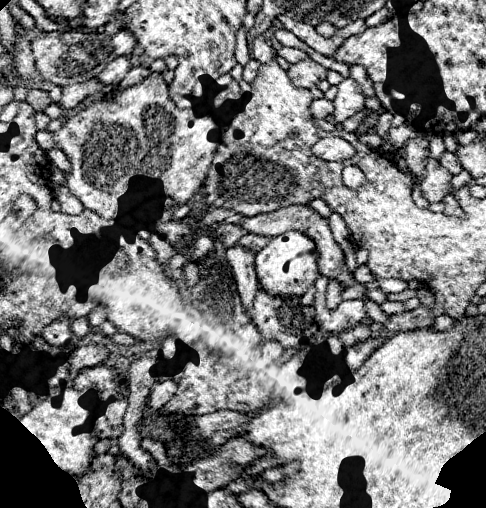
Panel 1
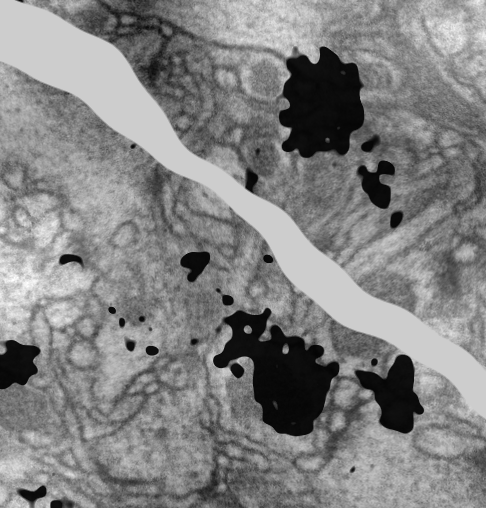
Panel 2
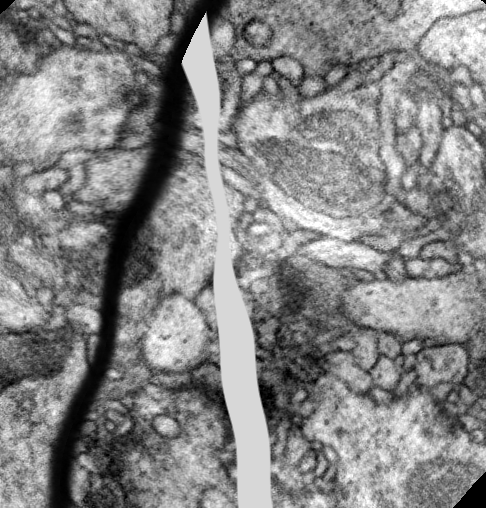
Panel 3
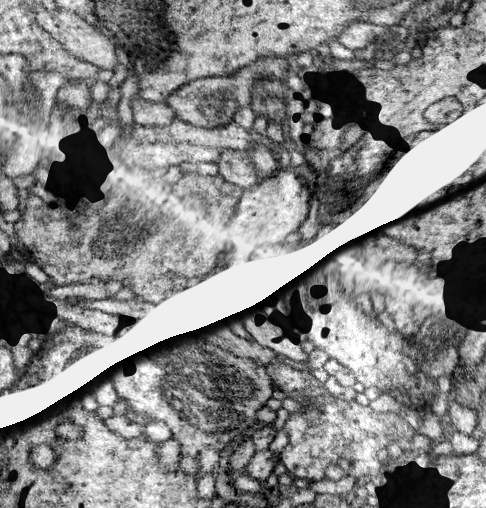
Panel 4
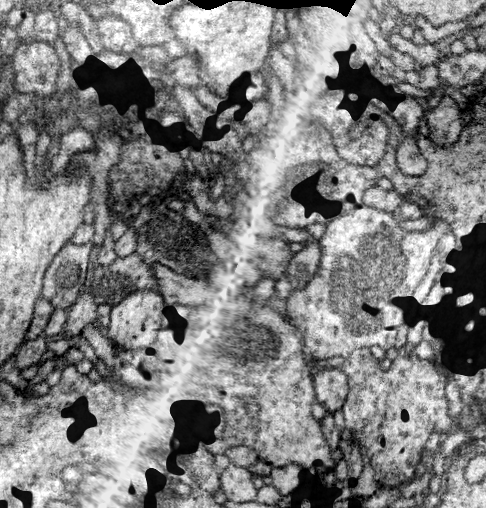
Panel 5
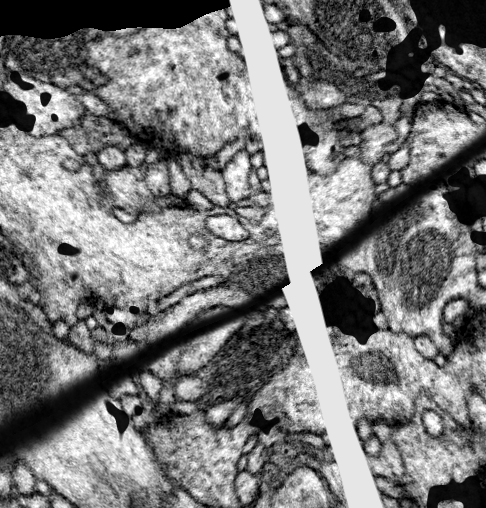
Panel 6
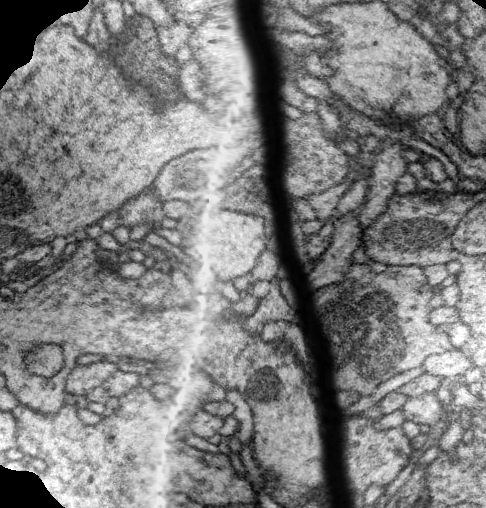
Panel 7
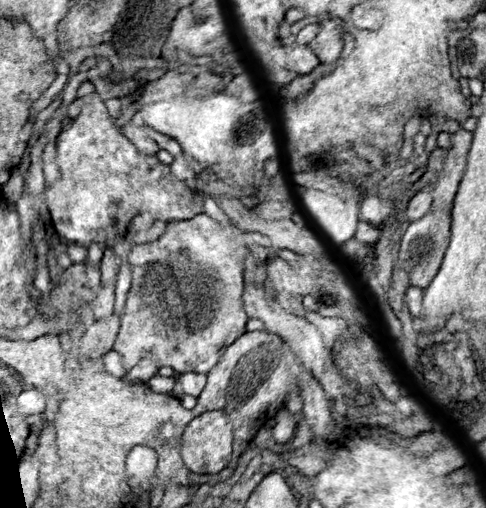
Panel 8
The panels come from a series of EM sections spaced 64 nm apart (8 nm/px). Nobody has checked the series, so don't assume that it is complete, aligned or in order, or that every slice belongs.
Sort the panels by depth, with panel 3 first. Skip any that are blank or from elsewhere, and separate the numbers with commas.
3, 4, 7, 8, 2, 5, 1, 6

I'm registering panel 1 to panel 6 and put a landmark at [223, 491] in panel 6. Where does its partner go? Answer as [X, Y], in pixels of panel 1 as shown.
[182, 400]

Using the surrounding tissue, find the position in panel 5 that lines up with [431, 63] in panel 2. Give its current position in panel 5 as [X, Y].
[70, 98]

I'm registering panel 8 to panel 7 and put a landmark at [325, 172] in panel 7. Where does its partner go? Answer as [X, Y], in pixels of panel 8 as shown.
[346, 353]

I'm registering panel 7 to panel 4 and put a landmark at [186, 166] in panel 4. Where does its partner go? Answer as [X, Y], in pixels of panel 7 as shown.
[244, 164]

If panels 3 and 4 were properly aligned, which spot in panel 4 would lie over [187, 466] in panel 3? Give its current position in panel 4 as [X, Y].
[398, 117]

